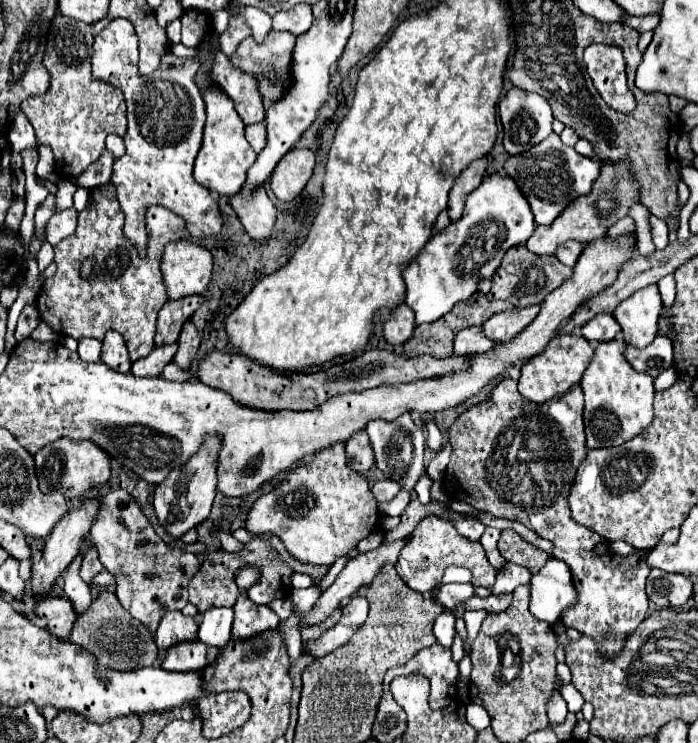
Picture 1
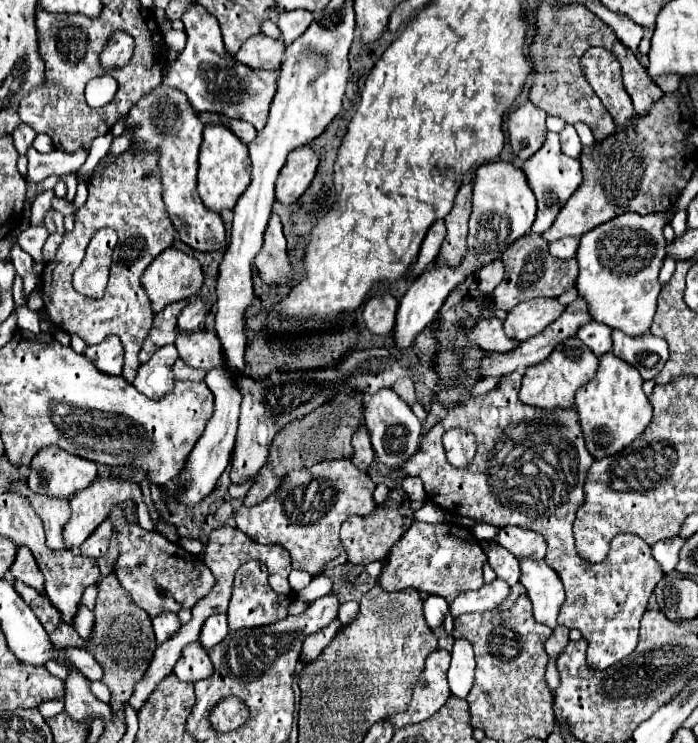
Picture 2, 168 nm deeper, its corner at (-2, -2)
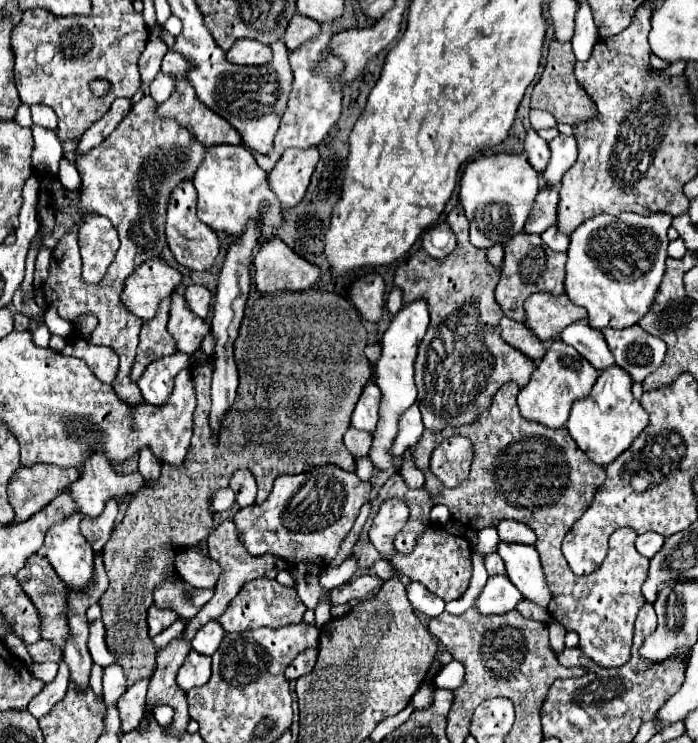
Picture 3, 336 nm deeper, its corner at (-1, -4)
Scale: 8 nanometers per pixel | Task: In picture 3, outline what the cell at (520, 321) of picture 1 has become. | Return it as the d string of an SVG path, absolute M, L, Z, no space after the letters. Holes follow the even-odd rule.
M534 294L524 302L526 328L530 328L542 342L556 338L566 326L584 320L588 312L568 300L566 294Z

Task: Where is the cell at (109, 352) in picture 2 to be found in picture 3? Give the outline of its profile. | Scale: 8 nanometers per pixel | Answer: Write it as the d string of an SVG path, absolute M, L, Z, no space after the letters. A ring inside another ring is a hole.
M68 338L66 348L60 354L84 360L92 370L92 374L104 384L110 384L116 378L118 360L116 352L112 352L112 348L108 346L96 346L86 342L84 338Z

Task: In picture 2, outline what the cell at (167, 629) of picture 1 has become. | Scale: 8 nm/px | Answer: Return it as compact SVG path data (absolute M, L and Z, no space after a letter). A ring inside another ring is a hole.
M165 612L165 614L159 614L157 618L153 618L153 630L157 636L157 644L171 638L179 628L181 628L181 622L179 622L177 614L173 614L173 612Z

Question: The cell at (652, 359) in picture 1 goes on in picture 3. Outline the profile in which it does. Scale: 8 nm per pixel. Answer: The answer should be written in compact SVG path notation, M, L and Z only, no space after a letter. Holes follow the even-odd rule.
M636 324L622 330L604 328L602 336L614 354L616 364L626 370L634 382L642 382L664 360L666 344Z

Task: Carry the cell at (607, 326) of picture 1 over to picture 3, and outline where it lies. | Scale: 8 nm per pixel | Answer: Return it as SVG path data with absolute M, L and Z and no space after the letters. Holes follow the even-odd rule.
M580 320L578 324L564 328L560 338L564 344L576 348L580 356L584 356L598 372L614 366L612 352L608 352L608 344L604 344L604 338L598 330L588 328L586 320Z

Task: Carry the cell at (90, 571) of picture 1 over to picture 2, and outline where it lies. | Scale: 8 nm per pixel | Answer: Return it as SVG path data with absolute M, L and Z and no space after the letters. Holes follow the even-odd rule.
M105 520L83 544L81 544L81 556L87 556L87 558L93 558L93 560L99 560L105 556L107 548L109 548L109 540L111 540L111 526L109 526L109 520Z

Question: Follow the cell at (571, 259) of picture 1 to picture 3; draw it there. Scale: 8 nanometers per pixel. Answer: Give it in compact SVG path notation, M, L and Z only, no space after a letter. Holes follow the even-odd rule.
M550 226L546 232L542 232L542 240L556 252L566 252L568 250L568 236L562 234L556 226Z

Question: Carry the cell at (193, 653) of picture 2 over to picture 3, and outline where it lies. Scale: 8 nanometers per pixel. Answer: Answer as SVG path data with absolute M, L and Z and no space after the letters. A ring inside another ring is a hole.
M190 652L182 664L182 668L178 670L176 682L178 686L188 692L190 688L196 686L204 686L210 680L210 658L208 656L200 656L198 652Z

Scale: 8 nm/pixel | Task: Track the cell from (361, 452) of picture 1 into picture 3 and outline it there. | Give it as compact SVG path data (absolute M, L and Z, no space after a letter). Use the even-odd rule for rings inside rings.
M348 428L344 434L344 444L350 450L350 454L354 458L362 458L368 456L370 446L372 446L372 434L364 432L364 430L356 430L356 428Z

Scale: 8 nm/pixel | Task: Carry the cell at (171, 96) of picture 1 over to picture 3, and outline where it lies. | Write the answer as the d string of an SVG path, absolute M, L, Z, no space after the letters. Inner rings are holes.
M184 180L176 186L176 190L172 192L170 204L168 204L168 220L166 220L166 238L168 238L168 246L176 258L176 262L180 266L186 266L190 270L196 272L206 272L212 268L218 250L220 250L220 242L214 230L210 230L204 222L198 220L196 216L196 188L190 180Z

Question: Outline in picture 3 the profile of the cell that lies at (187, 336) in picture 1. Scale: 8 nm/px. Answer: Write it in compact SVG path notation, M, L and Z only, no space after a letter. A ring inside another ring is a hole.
M192 284L192 286L186 288L186 294L184 296L190 302L192 312L196 316L200 316L200 318L206 318L208 308L210 308L210 300L212 300L210 290L206 286L202 286L202 284Z

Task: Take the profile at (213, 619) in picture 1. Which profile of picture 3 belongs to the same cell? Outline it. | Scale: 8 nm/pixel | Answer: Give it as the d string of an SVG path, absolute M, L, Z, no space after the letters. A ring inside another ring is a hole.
M212 620L212 622L208 622L206 626L202 626L202 628L196 632L196 636L194 636L194 640L192 640L192 648L194 648L198 654L212 656L212 654L218 650L222 638L224 638L222 626L220 626L216 620Z

